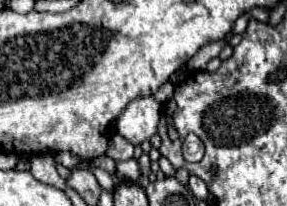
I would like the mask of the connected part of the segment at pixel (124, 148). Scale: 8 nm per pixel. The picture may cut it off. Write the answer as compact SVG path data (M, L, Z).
M115 132L115 134L111 134L109 148L105 154L111 156L113 160L129 160L133 156L133 146L131 146L131 142L127 142L123 136L119 136Z

